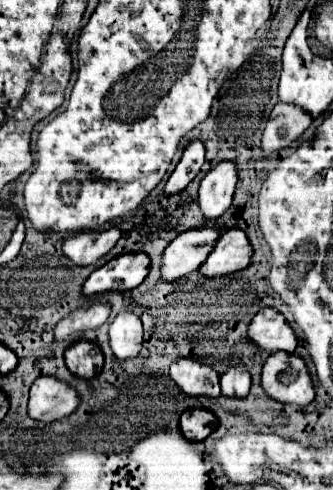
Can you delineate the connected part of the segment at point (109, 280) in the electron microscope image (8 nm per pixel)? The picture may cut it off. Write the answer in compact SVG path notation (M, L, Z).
M127 253L111 259L95 269L81 287L83 297L93 297L107 291L131 291L147 277L149 257L143 253Z

